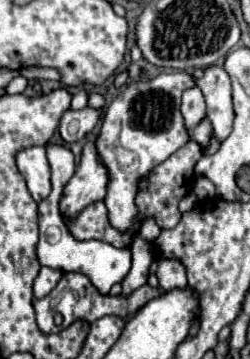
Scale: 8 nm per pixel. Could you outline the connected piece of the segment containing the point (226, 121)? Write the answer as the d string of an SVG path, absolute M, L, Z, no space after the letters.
M210 65L204 77L198 79L198 87L206 99L206 115L214 127L214 139L224 141L232 131L234 109L232 109L232 85L224 67Z

